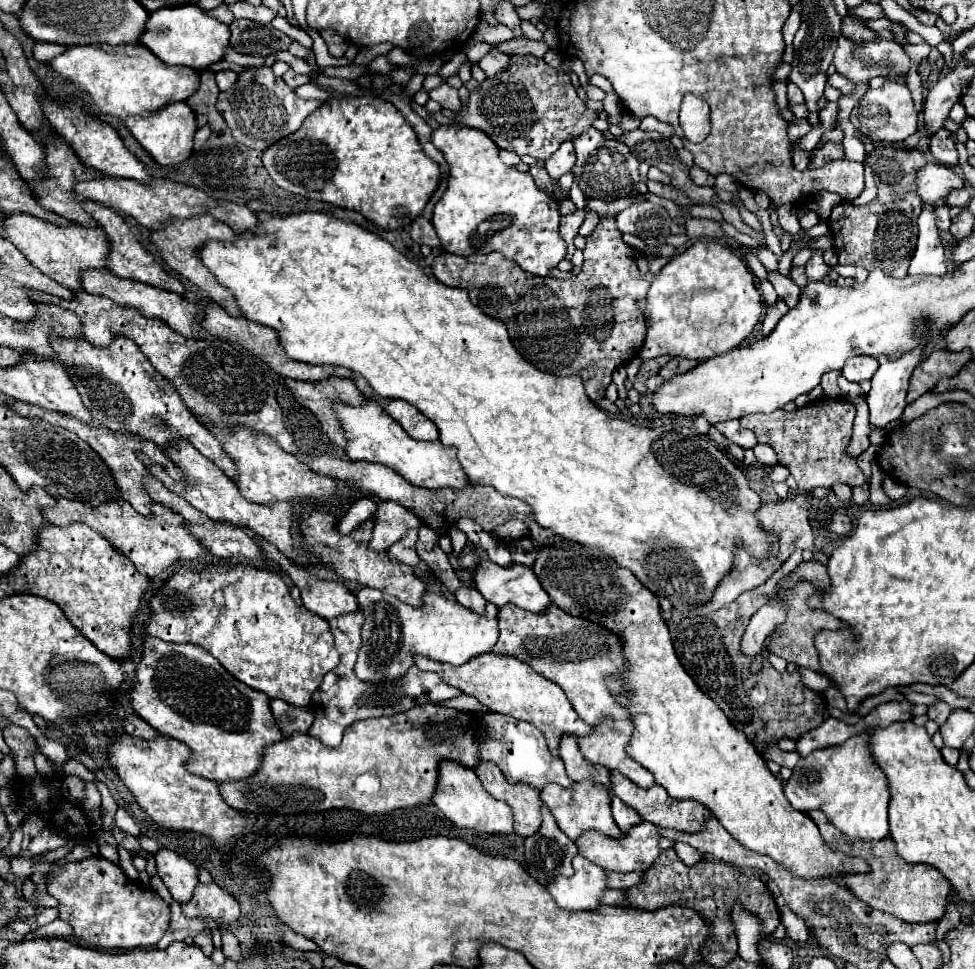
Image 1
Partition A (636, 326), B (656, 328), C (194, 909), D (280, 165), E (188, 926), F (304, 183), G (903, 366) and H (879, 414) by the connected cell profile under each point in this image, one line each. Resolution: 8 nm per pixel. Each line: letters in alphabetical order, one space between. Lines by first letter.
A
B
C
D F
E
G H

